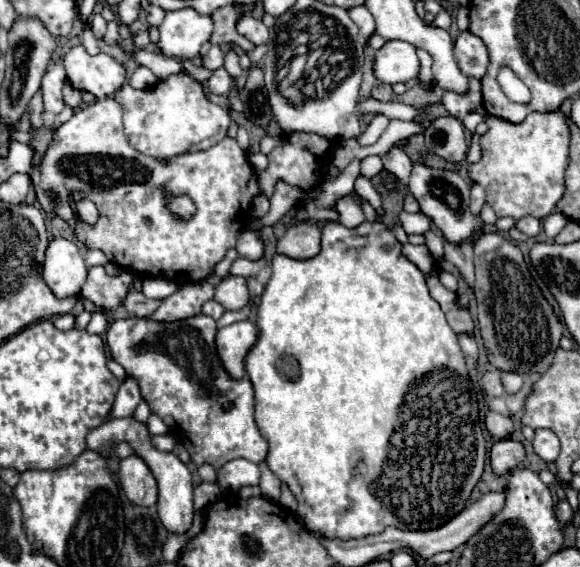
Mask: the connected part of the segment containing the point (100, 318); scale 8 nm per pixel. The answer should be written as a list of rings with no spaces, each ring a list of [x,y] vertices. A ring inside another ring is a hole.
[[[94,312],[92,314],[92,320],[90,320],[90,324],[88,324],[88,332],[92,332],[92,334],[104,334],[106,332],[106,328],[108,328],[108,318],[106,318],[106,312]]]

